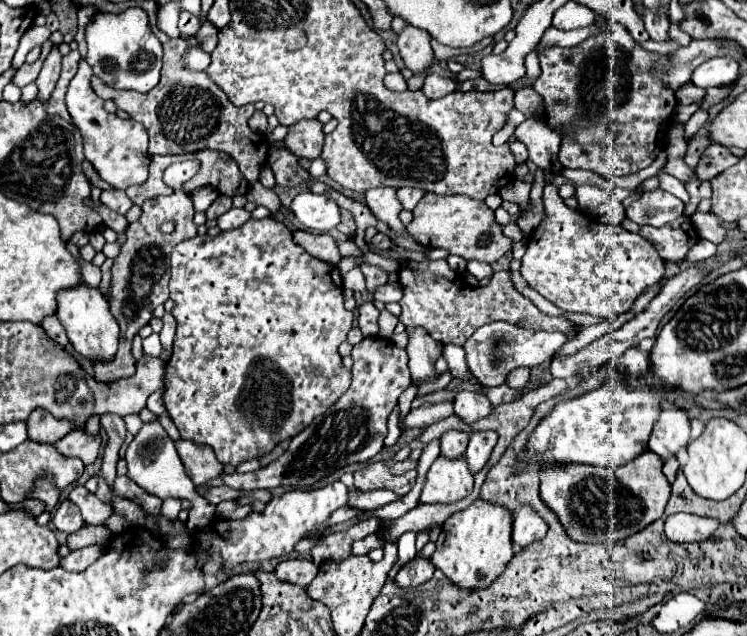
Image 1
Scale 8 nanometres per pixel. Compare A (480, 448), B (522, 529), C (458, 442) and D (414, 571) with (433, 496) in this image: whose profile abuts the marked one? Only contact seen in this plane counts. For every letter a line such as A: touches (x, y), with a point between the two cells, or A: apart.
A: touches (468, 464)
B: apart
C: touches (451, 457)
D: apart

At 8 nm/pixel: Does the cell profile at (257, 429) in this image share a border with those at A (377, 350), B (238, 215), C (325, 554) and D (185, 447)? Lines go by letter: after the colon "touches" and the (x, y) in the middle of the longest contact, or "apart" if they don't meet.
A: touches (328, 408)
B: touches (237, 226)
C: apart
D: touches (204, 445)

